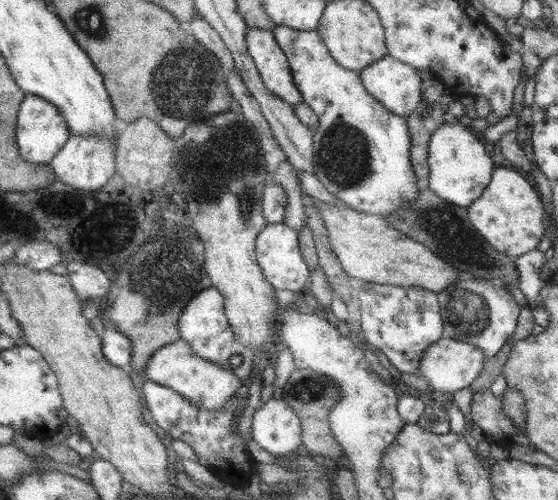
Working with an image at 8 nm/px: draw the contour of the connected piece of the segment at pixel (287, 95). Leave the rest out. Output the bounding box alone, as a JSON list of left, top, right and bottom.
[247,28,304,106]

